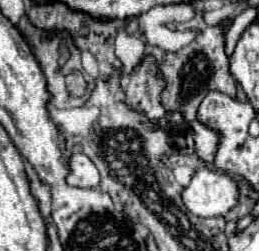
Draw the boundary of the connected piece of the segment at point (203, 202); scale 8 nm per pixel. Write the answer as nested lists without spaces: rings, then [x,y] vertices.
[[[202,167],[182,189],[182,201],[196,217],[220,217],[236,205],[238,185],[230,175]]]

